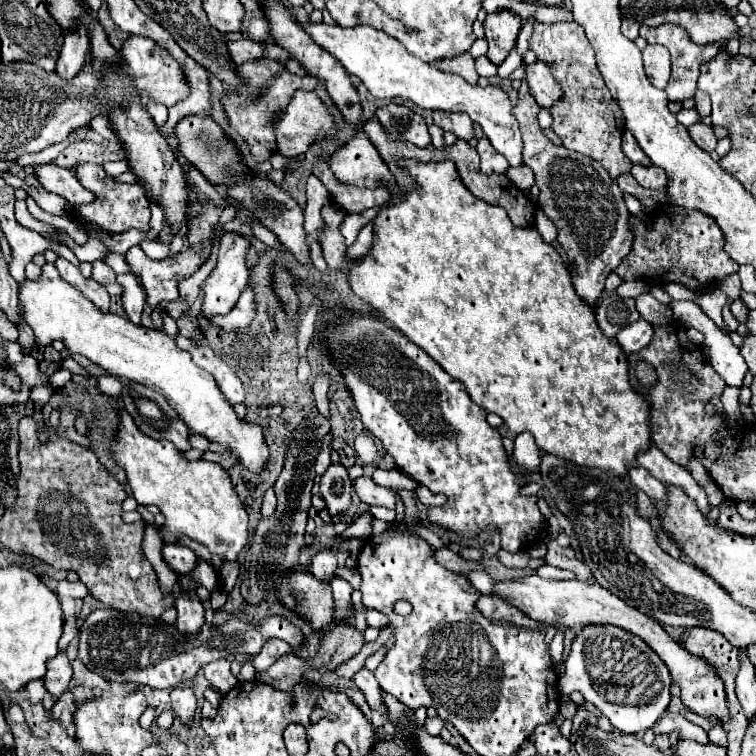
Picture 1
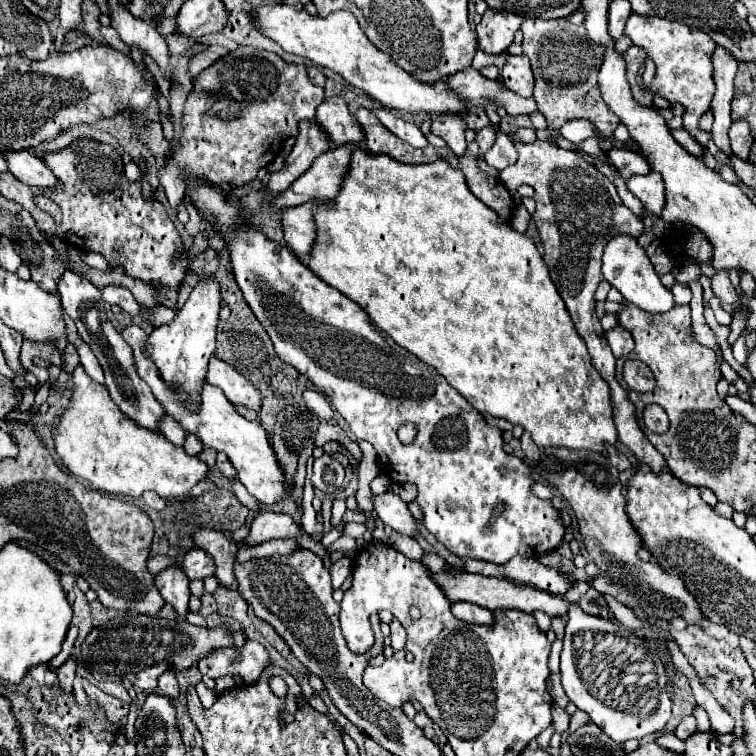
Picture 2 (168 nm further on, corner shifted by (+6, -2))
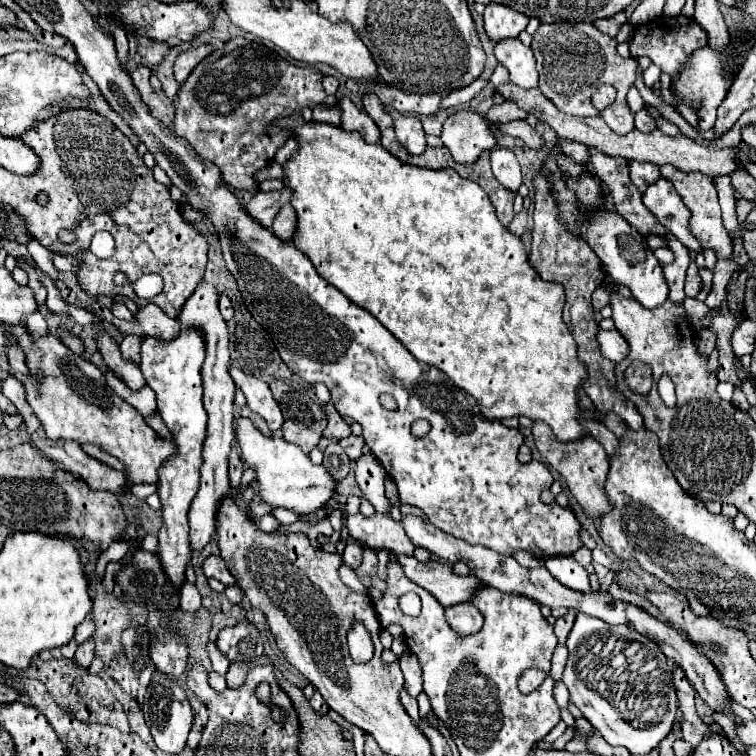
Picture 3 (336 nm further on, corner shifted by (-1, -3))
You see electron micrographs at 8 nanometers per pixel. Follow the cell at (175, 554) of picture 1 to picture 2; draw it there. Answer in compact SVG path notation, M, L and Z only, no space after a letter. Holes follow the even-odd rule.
M192 548L184 562L182 562L182 570L186 572L186 576L190 580L196 580L196 578L208 578L208 576L214 576L216 572L216 564L214 560L202 550L202 548Z

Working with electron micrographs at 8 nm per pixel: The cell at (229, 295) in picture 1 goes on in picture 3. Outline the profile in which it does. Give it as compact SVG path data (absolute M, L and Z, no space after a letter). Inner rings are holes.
M183 327L179 335L171 341L145 337L141 343L139 367L145 375L147 385L157 395L157 409L165 425L173 433L173 443L177 443L179 447L179 451L171 459L167 459L163 469L159 469L159 485L157 485L159 489L157 493L163 501L163 527L159 531L157 555L169 583L177 591L185 583L185 569L187 563L191 561L187 513L193 497L199 491L199 483L201 483L199 469L203 465L203 443L207 437L207 411L203 407L203 379L201 379L203 363L205 363L205 339L203 339L203 331L197 327Z

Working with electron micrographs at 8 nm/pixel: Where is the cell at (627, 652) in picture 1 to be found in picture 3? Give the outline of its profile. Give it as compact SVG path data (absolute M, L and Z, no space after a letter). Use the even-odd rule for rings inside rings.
M577 613L575 625L567 639L567 649L569 659L563 671L563 683L569 689L571 703L577 705L583 717L595 727L597 733L603 735L609 745L623 745L631 751L631 755L645 755L669 735L677 715L677 693L669 661L651 639L639 635L639 631L633 627L611 627L587 613Z

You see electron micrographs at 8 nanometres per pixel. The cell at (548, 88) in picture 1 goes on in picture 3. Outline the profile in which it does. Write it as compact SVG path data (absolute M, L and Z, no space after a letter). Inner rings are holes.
M511 39L507 43L495 45L497 61L509 69L511 83L533 89L537 87L537 71L535 71L535 57L531 47L525 47L519 39Z

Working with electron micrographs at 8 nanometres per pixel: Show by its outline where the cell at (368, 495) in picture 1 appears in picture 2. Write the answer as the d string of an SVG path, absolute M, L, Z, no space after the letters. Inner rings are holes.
M386 492L386 494L380 494L380 496L374 496L374 510L376 510L378 518L386 526L396 530L398 534L416 538L418 524L412 518L406 502L400 500L400 496L396 496L394 492Z

